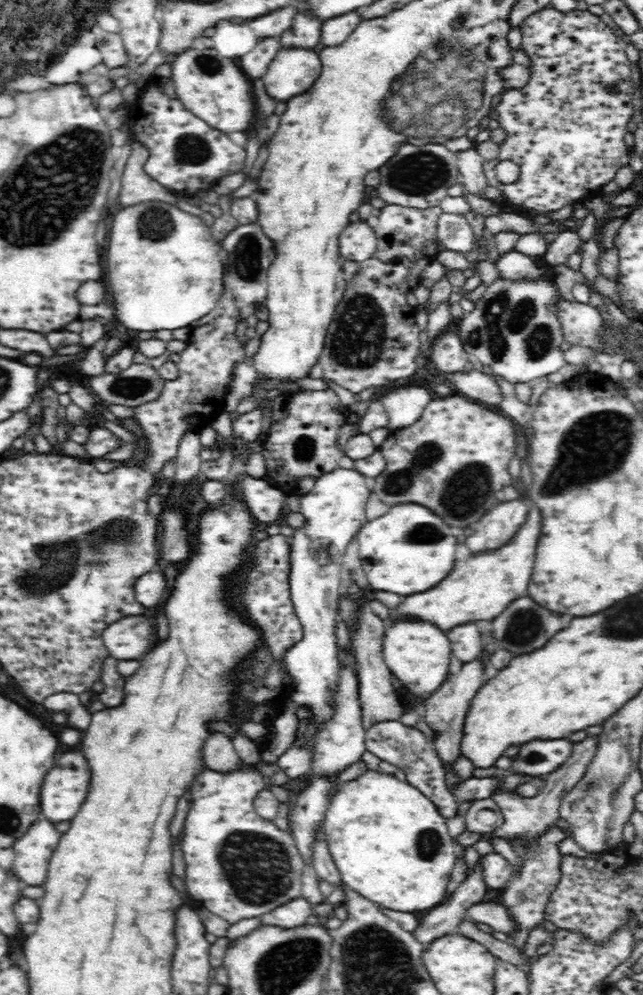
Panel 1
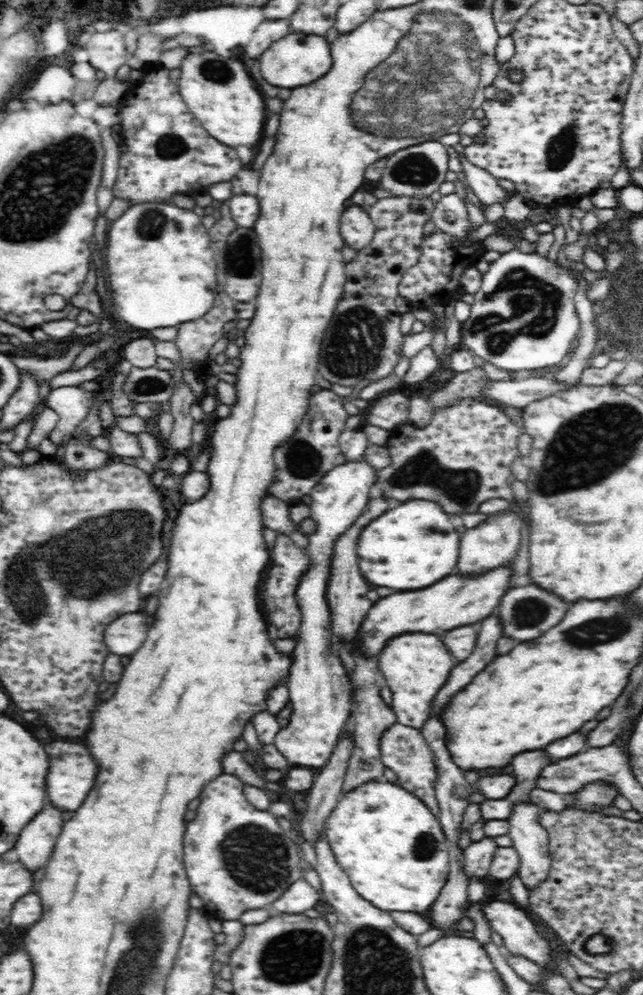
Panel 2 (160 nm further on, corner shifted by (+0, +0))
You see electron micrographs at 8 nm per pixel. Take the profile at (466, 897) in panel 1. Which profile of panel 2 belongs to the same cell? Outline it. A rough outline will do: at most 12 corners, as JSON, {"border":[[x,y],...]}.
{"border":[[484,836],[464,848],[467,876],[487,880],[495,838]]}

